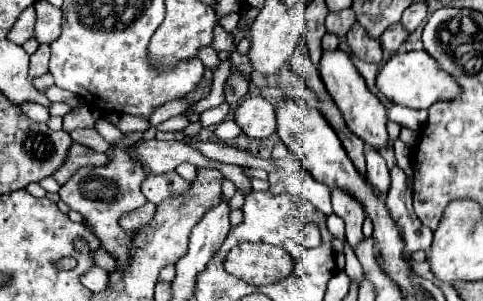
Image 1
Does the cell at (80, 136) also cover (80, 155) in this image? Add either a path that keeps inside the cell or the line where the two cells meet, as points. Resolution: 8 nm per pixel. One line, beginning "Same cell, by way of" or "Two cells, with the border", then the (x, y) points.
Two cells, with the border (73, 142), (76, 142), (77, 144), (82, 144), (83, 146), (87, 146), (87, 148), (92, 148), (93, 150), (96, 150), (100, 153), (109, 153)

